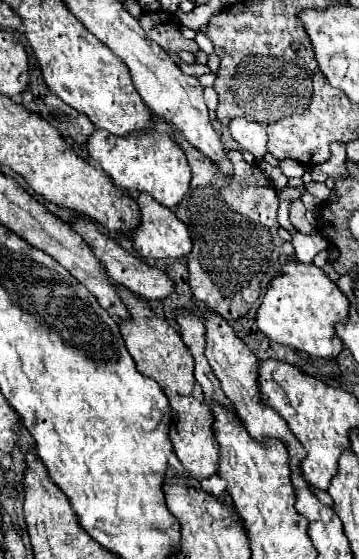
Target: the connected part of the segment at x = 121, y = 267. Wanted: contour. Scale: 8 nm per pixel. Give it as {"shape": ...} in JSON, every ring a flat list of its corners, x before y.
{"shape":[[74,217,74,219,70,221,70,227,88,243,88,247,92,249,92,253,96,255,96,259,104,265,106,275,108,275,114,283,128,287,130,291,134,291,136,295,140,295,140,297,144,297,144,299,164,299,164,297,168,297,168,295,172,293,174,283,172,283,162,271,158,271,158,269,146,265,142,259,138,259,138,257,134,257,132,253,128,253,126,249,122,249,122,247,120,247,118,243,114,243,108,235,104,235,94,223,84,221,82,217]]}

